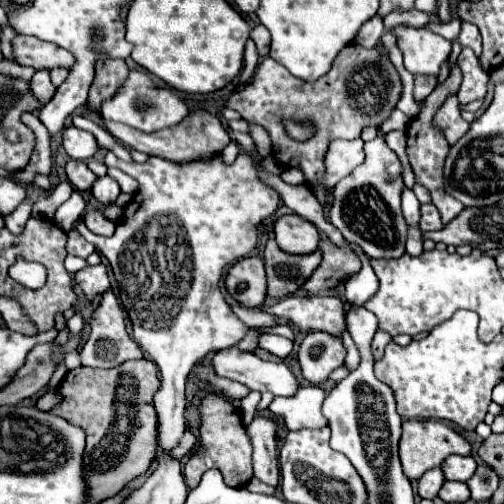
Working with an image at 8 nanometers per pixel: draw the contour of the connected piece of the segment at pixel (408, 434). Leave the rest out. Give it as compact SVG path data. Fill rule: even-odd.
M405 420L403 422L403 436L399 442L399 458L403 464L403 472L409 480L417 480L423 476L423 472L441 466L441 462L451 454L467 456L471 452L469 442L457 434L453 428L435 422L435 420Z

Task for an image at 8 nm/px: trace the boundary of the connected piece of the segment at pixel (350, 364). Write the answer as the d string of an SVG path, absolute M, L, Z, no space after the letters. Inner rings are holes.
M345 330L343 332L343 338L345 338L345 348L347 348L347 358L345 358L345 368L349 370L349 372L353 372L357 366L359 366L359 362L361 362L361 356L359 356L359 350L357 350L357 346L355 346L355 342L351 340L351 334Z

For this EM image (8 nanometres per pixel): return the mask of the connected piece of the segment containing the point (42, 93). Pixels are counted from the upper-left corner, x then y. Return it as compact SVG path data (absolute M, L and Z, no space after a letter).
M37 70L35 72L35 76L31 78L31 92L35 92L35 96L37 98L41 98L43 102L47 102L47 100L51 100L53 98L53 94L55 94L55 86L51 84L51 80L49 80L49 70Z

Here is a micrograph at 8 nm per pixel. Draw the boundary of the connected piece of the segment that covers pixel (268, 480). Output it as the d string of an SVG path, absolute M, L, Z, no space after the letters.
M255 418L247 432L253 440L253 470L255 478L269 486L277 486L279 482L279 458L277 458L277 442L275 442L277 424L271 418Z

